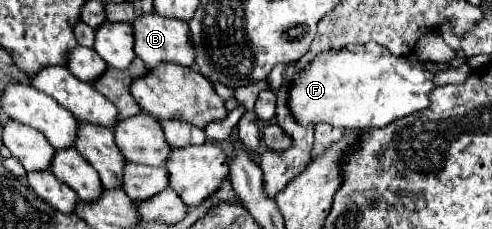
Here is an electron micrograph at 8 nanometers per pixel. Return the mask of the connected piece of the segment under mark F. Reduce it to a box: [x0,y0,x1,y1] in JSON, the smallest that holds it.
[287,42,433,130]

